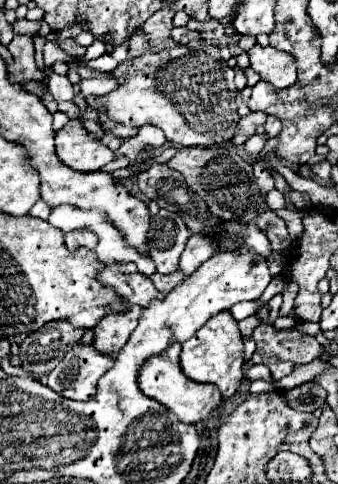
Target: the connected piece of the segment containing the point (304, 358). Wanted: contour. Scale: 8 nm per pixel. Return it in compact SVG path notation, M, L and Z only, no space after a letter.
M260 324L252 338L256 340L256 352L252 356L252 364L278 364L278 362L294 362L306 364L320 356L322 346L316 342L314 336L302 334L300 330L292 332L278 332L270 324Z

